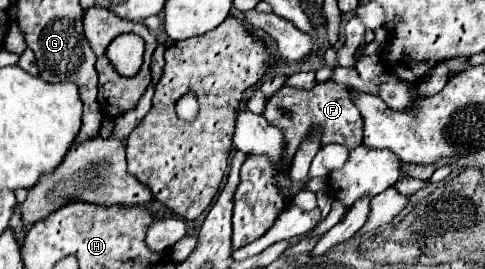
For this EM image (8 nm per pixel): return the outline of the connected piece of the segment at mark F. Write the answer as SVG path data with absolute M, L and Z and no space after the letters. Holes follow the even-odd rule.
M335 80L317 82L311 90L283 86L279 92L275 92L267 100L263 116L269 124L277 126L285 136L285 148L283 148L285 168L291 164L299 146L305 142L305 138L315 128L321 132L321 144L329 144L329 142L343 144L347 150L351 150L351 148L361 146L361 140L363 140L363 116L353 102L353 90L349 90L347 86L343 86ZM283 110L287 110L291 114L291 118L287 118L287 114L283 114Z

